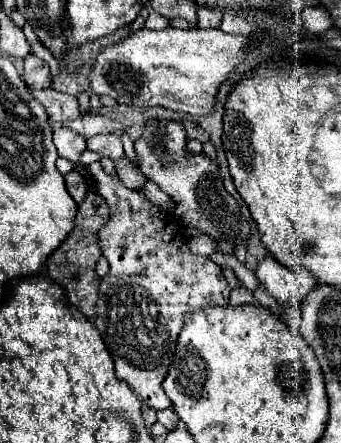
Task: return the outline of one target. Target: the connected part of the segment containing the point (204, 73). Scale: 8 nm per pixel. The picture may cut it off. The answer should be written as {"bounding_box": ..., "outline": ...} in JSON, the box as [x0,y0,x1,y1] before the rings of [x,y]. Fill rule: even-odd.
{"bounding_box":[88,28,246,116],"outline":[[[140,28],[100,50],[88,74],[92,98],[96,100],[106,94],[118,104],[138,108],[164,106],[194,116],[206,116],[212,112],[218,86],[238,66],[238,58],[246,44],[246,36],[232,36],[220,28]]]}

